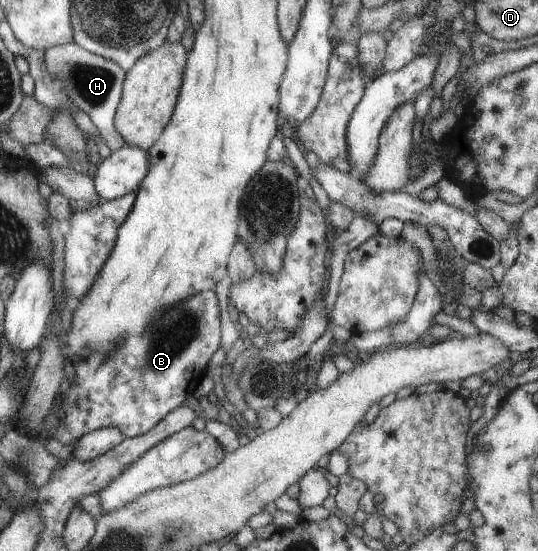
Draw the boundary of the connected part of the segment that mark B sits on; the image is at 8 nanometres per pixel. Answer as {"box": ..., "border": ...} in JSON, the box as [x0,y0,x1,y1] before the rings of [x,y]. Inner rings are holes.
{"box":[41,290,220,445],"border":[[[207,290],[194,293],[192,297],[166,307],[160,317],[154,317],[152,323],[144,327],[140,335],[126,337],[116,349],[108,353],[100,353],[98,349],[94,349],[88,355],[78,355],[78,359],[71,363],[75,374],[73,382],[62,395],[62,401],[59,400],[53,409],[59,425],[43,432],[41,439],[70,445],[76,443],[80,437],[104,427],[116,427],[124,438],[146,433],[195,391],[199,381],[206,375],[208,361],[219,347],[220,329],[216,295]]]}

